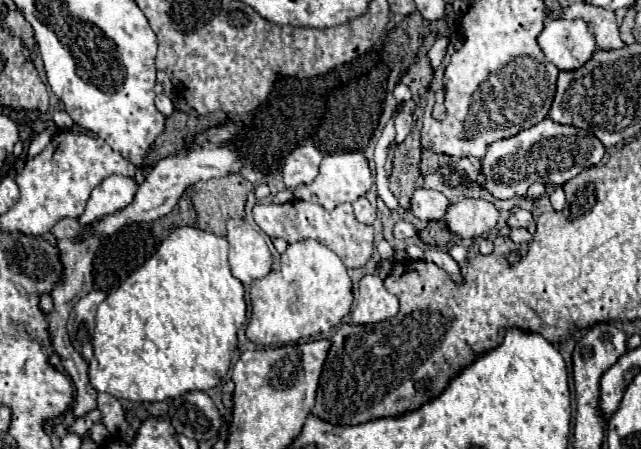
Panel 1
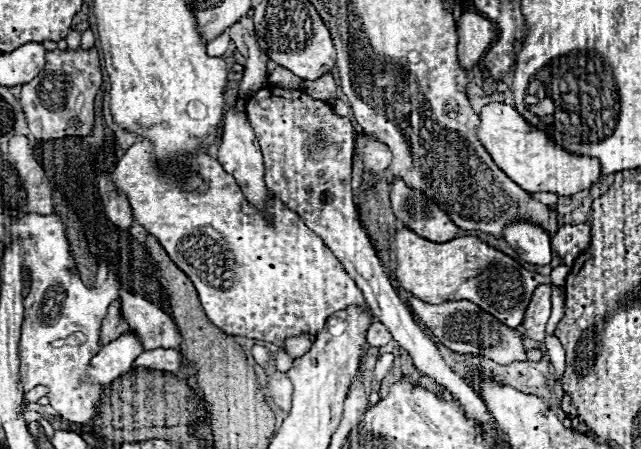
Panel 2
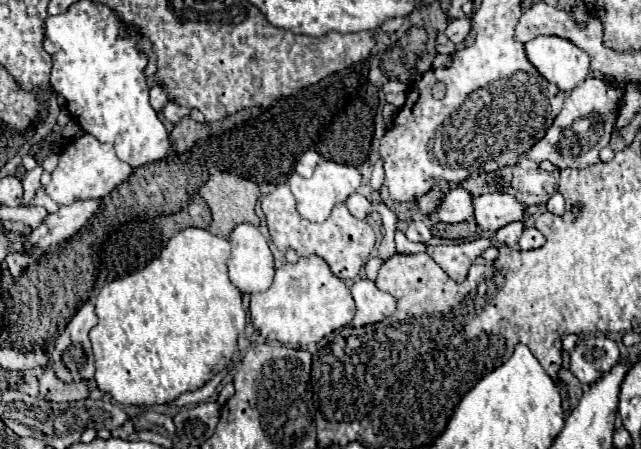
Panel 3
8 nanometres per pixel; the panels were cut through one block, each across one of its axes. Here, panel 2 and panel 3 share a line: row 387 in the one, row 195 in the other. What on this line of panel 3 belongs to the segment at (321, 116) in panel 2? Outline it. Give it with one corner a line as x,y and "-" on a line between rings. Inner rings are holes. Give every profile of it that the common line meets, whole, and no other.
454,188
446,192
440,204
436,206
432,218
446,222
446,224
472,220
472,196
462,188

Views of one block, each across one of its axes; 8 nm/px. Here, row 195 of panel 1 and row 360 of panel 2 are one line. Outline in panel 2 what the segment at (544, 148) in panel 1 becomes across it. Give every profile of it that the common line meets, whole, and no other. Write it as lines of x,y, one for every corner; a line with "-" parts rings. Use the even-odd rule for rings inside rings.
410,296
410,306
414,314
420,318
422,324
426,324
432,334
448,348
460,354
474,354
490,358
498,364
512,364
512,362
526,362
526,346
524,346
524,334
508,328
500,320
496,320
492,314
484,312
480,306
468,302
468,300
456,300
456,302
444,302
444,304
428,304
414,296

